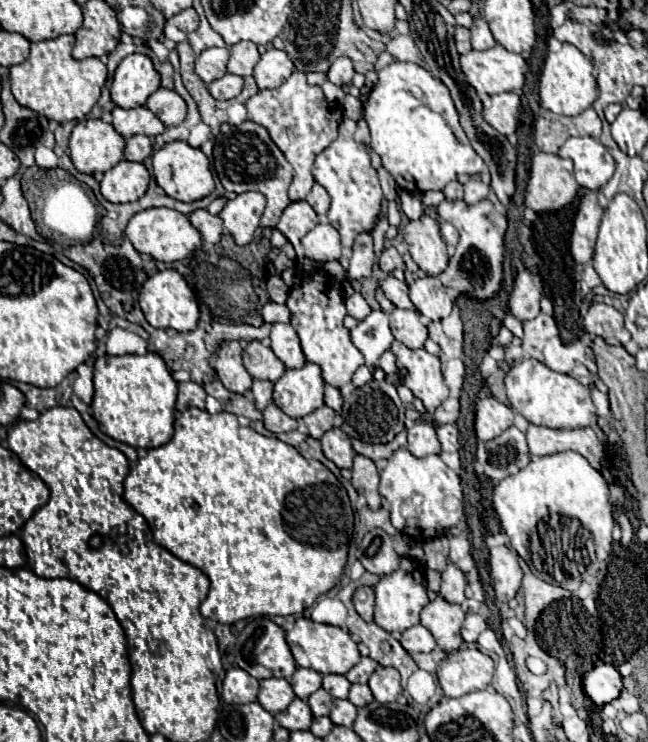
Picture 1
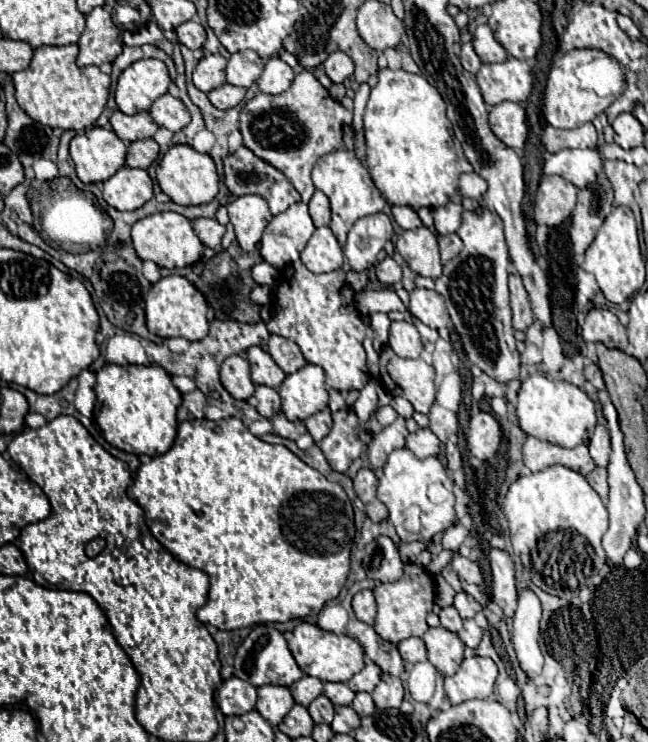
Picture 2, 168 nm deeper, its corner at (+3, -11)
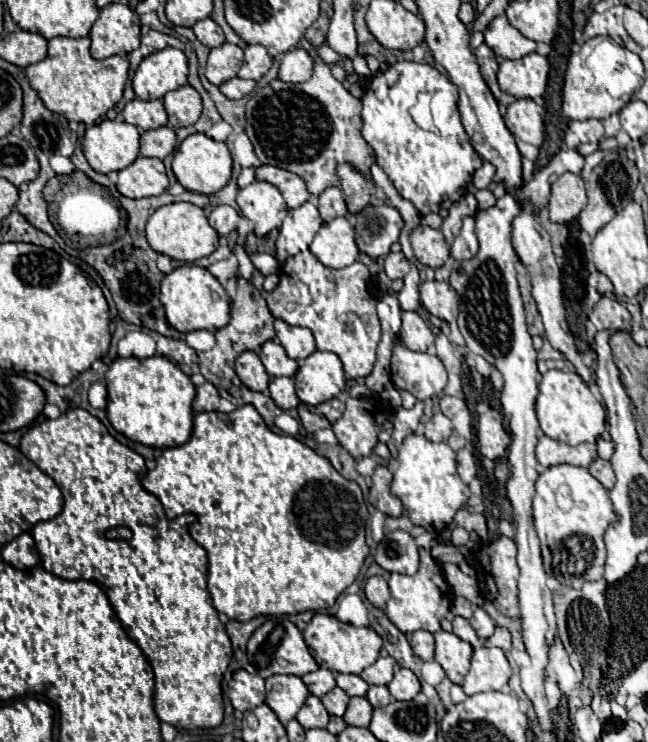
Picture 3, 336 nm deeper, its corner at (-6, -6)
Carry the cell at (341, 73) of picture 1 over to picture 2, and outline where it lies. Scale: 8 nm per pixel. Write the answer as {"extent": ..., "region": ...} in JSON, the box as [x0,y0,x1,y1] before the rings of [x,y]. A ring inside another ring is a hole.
{"extent":[323,51,353,83],"region":[[[341,51],[331,53],[329,59],[323,63],[323,67],[325,67],[327,77],[333,83],[343,83],[345,79],[349,79],[353,75],[353,61]]]}

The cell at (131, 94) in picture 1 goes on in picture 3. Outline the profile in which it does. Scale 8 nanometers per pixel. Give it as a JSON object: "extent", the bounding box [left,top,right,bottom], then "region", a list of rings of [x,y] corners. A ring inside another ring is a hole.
{"extent":[132,48,188,100],"region":[[[164,48],[164,50],[158,50],[158,52],[146,56],[140,62],[132,88],[134,88],[136,96],[142,100],[156,100],[156,98],[162,98],[166,92],[184,86],[186,76],[188,76],[188,56],[180,48]]]}

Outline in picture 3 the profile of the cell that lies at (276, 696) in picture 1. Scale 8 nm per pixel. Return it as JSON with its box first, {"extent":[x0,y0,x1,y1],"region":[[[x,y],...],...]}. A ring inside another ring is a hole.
{"extent":[266,674,308,724],"region":[[[276,674],[266,678],[266,704],[276,712],[282,724],[296,718],[304,700],[308,698],[308,688],[302,678],[292,674]]]}

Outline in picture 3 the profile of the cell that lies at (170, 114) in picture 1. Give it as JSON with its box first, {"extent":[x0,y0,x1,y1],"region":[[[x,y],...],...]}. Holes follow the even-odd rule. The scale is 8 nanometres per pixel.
{"extent":[164,84,202,128],"region":[[[184,84],[184,86],[168,92],[164,96],[164,106],[168,112],[168,122],[174,128],[190,126],[202,114],[202,98],[190,84]]]}

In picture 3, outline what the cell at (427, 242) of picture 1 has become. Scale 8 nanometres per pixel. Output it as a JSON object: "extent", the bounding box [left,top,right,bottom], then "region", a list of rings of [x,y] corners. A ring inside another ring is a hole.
{"extent":[410,224,450,268],"region":[[[418,224],[410,232],[410,244],[414,250],[414,256],[420,264],[430,268],[440,268],[450,258],[450,246],[446,244],[440,230],[434,230],[430,226]]]}

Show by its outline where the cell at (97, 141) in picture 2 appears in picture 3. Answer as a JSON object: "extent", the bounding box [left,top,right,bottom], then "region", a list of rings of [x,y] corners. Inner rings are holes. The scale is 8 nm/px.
{"extent":[82,120,140,172],"region":[[[102,120],[86,130],[82,150],[96,172],[118,172],[138,158],[140,132],[128,122]]]}

